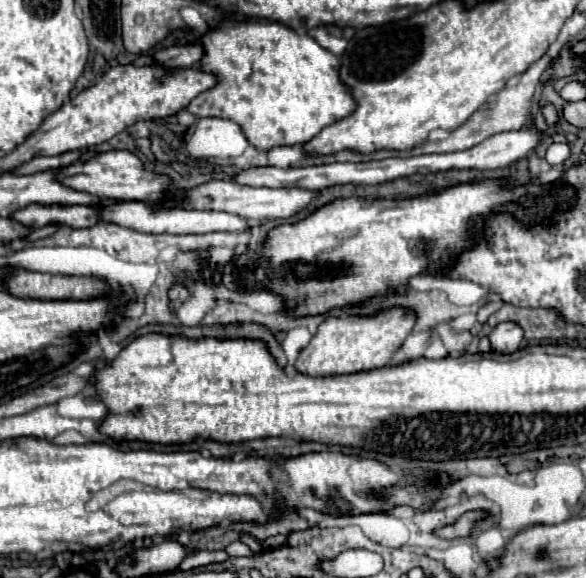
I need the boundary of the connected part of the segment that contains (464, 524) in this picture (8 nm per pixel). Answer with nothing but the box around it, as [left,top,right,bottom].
[436,512,484,538]

